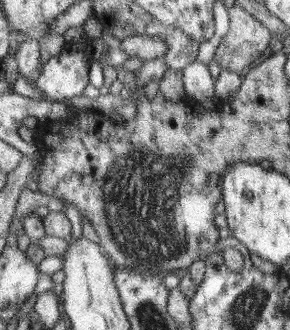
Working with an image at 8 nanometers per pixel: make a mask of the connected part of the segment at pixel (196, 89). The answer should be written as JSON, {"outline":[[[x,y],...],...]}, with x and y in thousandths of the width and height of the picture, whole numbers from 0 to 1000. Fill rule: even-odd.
{"outline":[[[672,182],[628,206],[624,215],[648,303],[679,309],[738,294],[745,255],[734,248],[714,194]]]}

